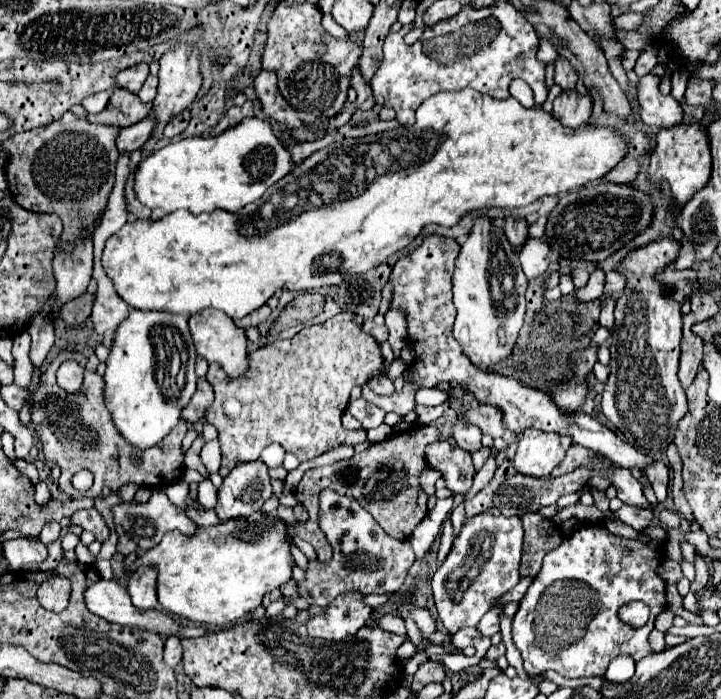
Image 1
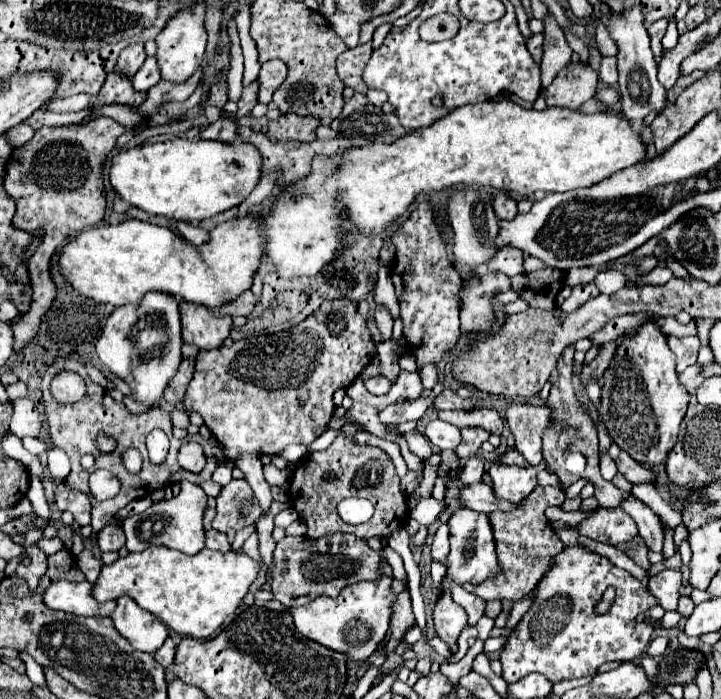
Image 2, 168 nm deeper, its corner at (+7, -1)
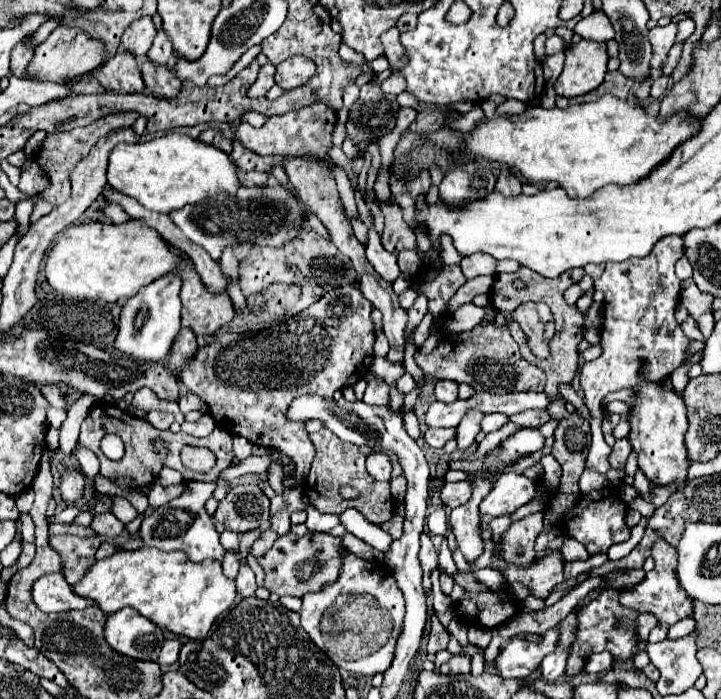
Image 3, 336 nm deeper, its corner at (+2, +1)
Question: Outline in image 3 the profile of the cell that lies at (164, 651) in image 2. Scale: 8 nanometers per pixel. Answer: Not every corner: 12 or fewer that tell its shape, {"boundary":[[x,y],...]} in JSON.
{"boundary":[[168,639],[158,657],[160,665],[176,663],[182,643]]}

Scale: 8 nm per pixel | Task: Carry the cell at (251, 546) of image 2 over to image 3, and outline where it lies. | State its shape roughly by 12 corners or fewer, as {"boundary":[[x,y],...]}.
{"boundary":[[272,529],[254,541],[250,553],[254,559],[262,557],[276,539]]}

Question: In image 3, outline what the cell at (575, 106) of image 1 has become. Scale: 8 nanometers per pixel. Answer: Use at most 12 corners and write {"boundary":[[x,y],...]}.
{"boundary":[[572,43],[554,83],[560,97],[594,91],[606,75],[606,45]]}

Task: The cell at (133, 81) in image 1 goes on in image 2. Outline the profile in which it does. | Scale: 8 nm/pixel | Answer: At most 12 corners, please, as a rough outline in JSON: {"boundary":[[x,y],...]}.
{"boundary":[[143,43],[119,53],[117,71],[131,77],[143,65]]}

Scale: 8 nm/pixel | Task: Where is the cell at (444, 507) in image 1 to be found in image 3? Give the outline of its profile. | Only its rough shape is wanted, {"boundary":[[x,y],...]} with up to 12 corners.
{"boundary":[[508,421],[487,434],[470,461],[483,459],[502,441],[522,428]]}

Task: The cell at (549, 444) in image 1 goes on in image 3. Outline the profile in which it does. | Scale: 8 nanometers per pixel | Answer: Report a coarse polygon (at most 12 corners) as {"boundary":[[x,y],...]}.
{"boundary":[[502,473],[480,503],[488,517],[510,515],[536,495],[536,481]]}

